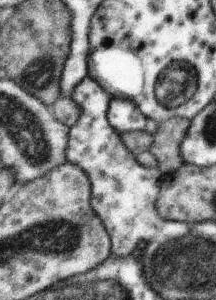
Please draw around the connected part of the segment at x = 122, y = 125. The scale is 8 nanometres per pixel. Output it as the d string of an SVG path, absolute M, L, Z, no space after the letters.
M112 98L109 106L109 123L118 132L144 132L147 118L136 103L122 98Z

